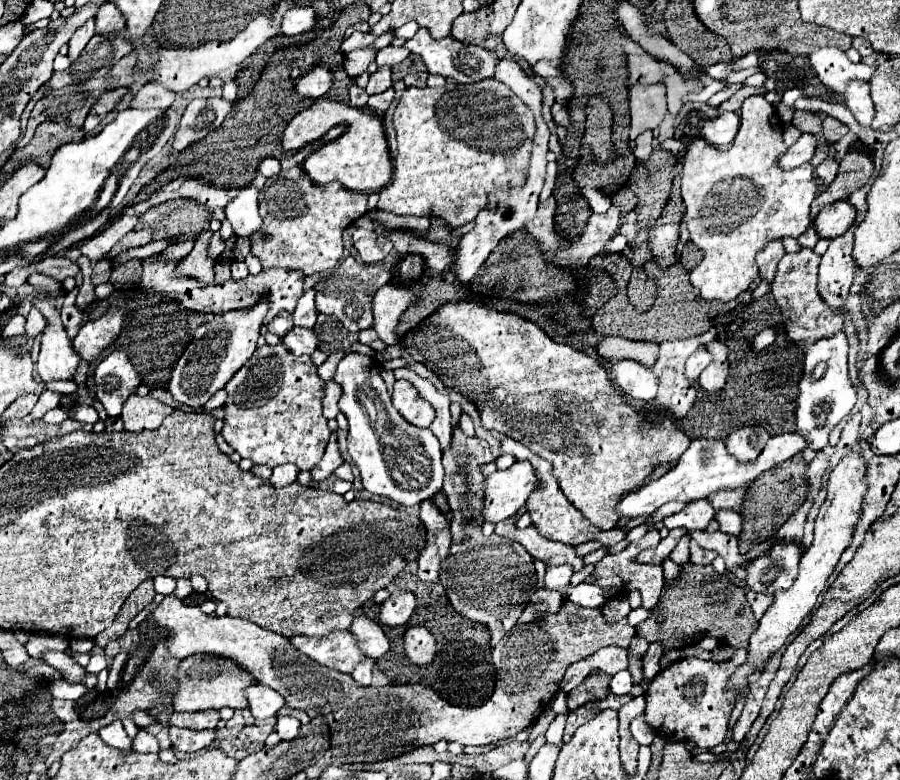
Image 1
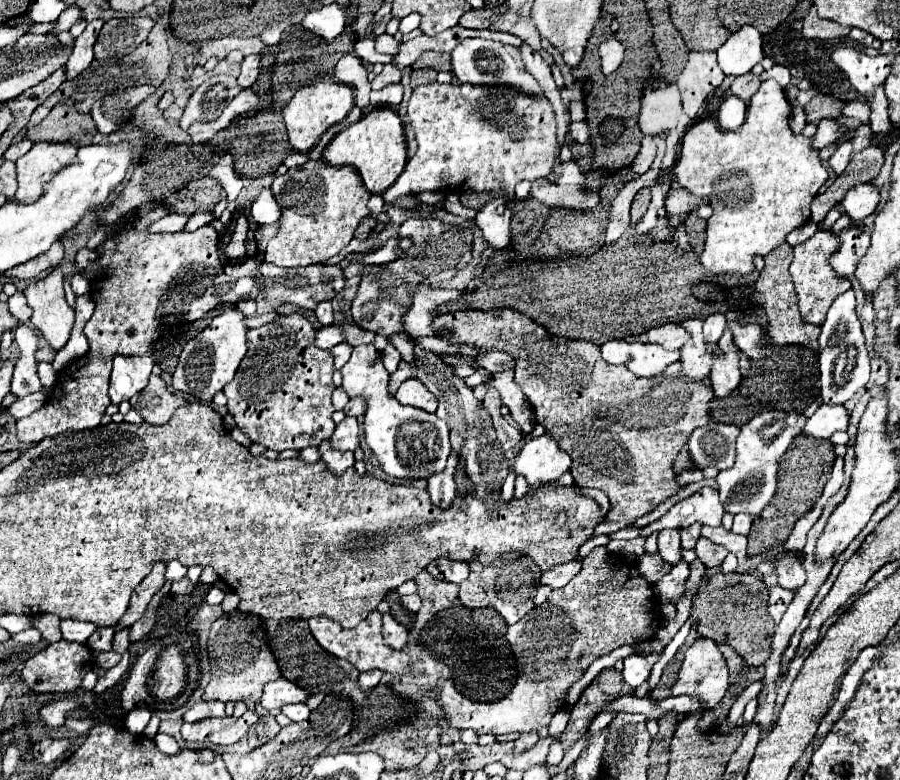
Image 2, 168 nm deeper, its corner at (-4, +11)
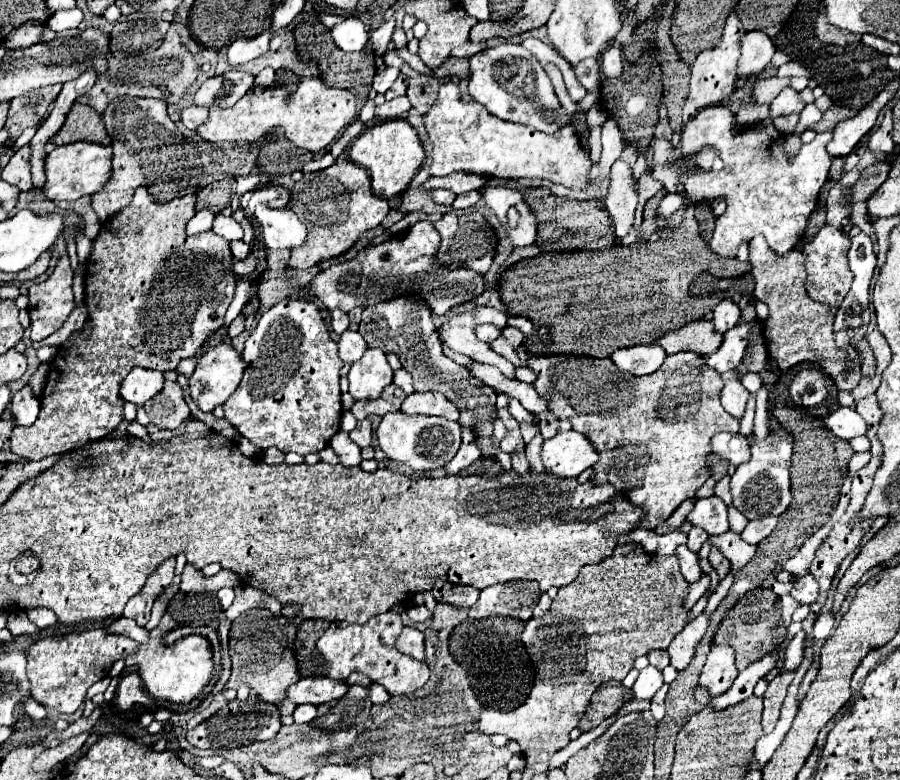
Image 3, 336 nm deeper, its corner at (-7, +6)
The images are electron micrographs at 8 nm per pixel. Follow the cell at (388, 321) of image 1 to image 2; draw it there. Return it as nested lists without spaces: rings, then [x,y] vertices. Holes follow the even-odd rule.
[[[425,284],[415,292],[413,306],[405,314],[405,330],[413,336],[437,336],[437,330],[433,328],[435,312],[441,304],[461,300],[467,296],[469,290],[439,290],[439,288],[425,288]]]

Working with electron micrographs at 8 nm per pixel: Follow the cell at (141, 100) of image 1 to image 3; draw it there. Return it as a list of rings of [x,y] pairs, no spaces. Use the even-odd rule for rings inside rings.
[[[188,107],[188,109],[182,109],[182,113],[180,113],[180,121],[182,121],[190,131],[194,131],[196,125],[204,123],[206,117],[208,117],[208,111],[206,111],[206,109],[200,109],[200,107]]]

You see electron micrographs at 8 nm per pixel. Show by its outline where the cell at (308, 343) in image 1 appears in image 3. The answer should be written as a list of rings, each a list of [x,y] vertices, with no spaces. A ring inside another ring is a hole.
[[[344,331],[340,335],[340,341],[338,341],[338,357],[342,361],[348,361],[348,363],[354,363],[362,357],[362,353],[368,349],[364,337],[356,331]]]

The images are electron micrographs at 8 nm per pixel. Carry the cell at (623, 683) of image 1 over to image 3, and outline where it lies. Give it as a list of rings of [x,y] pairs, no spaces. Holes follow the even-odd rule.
[[[648,665],[640,671],[632,691],[634,691],[634,699],[652,699],[654,693],[664,685],[662,681],[662,671],[658,671],[656,667]]]

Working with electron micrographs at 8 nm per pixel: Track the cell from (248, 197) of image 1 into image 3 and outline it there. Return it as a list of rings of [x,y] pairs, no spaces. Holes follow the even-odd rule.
[[[266,205],[256,207],[254,217],[262,227],[264,243],[272,249],[292,249],[306,239],[306,227],[298,221],[290,207],[270,209]]]

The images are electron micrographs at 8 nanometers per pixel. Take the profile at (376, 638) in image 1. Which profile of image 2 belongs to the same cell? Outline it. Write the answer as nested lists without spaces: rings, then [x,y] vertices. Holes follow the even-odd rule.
[[[383,614],[385,620],[383,620],[383,638],[385,638],[385,644],[389,644],[391,648],[395,650],[401,650],[405,648],[407,644],[407,628],[403,624],[399,624],[391,614]]]

